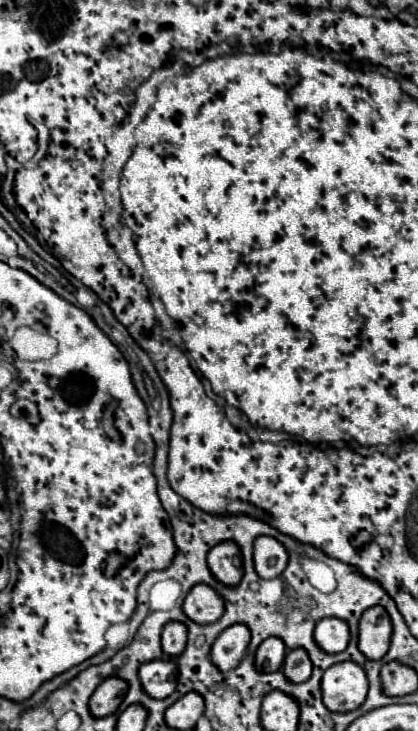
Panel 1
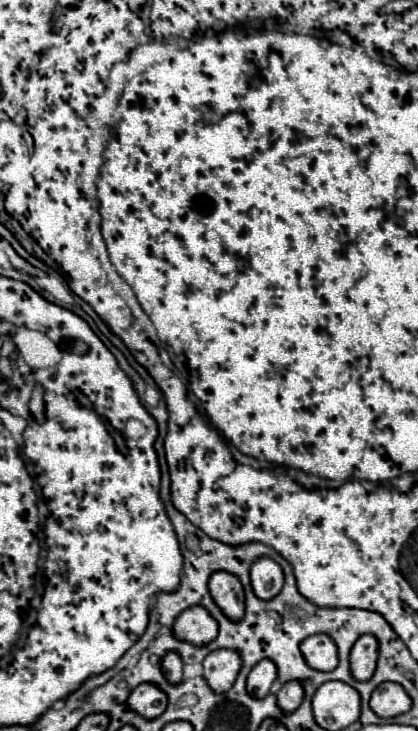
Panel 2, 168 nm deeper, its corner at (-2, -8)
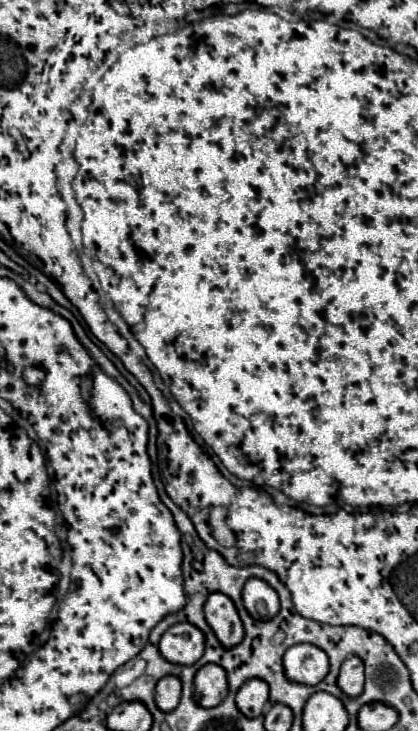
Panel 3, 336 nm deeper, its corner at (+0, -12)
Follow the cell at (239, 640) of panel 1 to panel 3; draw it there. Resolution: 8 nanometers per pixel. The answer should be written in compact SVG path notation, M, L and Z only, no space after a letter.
M205 664L195 674L195 702L201 708L213 708L227 696L227 680L225 672L217 668L217 664Z

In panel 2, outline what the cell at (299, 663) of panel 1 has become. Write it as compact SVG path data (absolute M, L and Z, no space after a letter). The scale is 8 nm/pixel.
M289 680L277 692L277 704L283 708L283 712L293 712L303 702L303 696L305 696L303 682L301 680Z

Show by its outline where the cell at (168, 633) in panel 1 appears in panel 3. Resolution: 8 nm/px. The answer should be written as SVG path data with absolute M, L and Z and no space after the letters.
M165 676L157 682L155 688L155 702L159 706L159 710L163 712L171 712L177 708L181 698L181 682L175 676Z

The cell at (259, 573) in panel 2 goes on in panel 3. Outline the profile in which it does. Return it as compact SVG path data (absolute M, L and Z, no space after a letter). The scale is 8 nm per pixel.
M251 578L243 586L243 604L255 620L271 620L279 612L277 592L263 580Z

